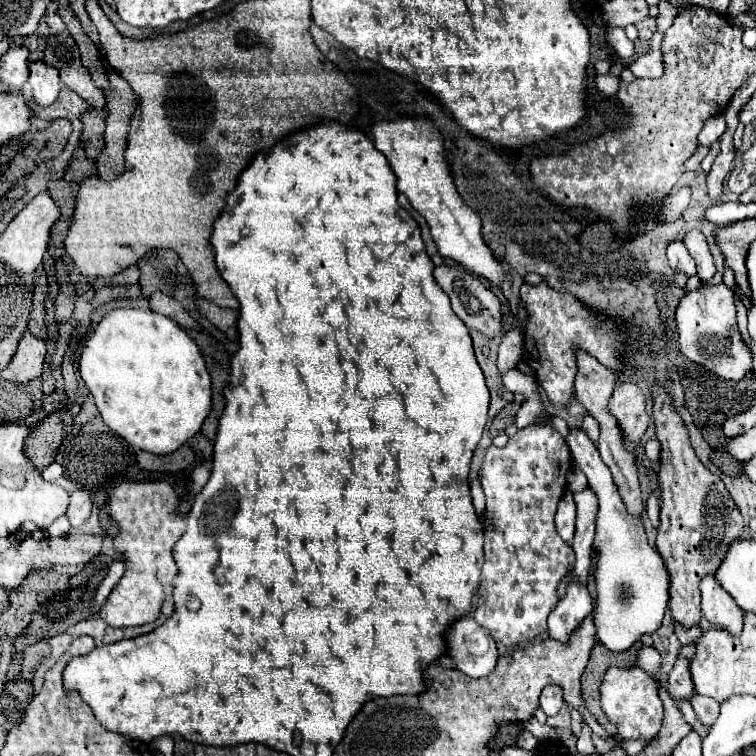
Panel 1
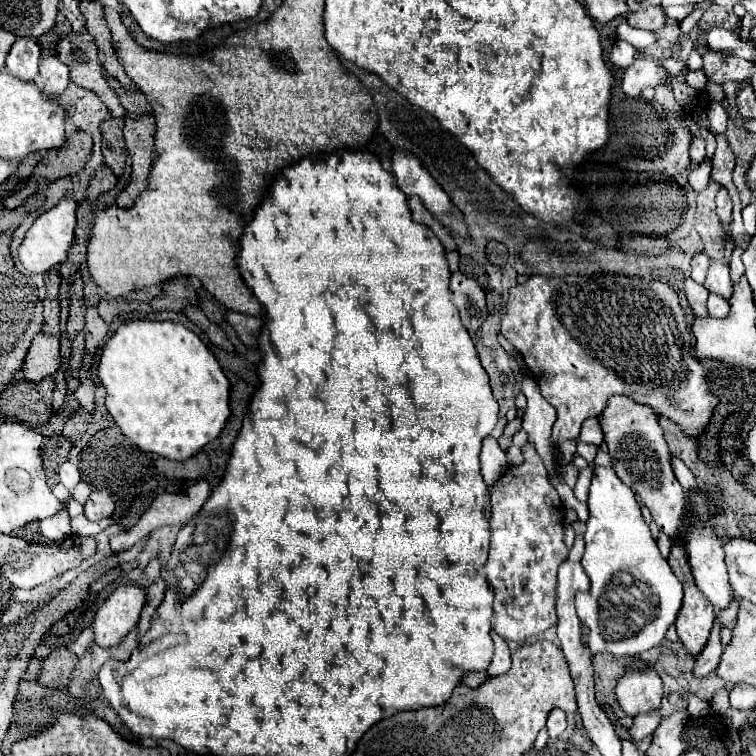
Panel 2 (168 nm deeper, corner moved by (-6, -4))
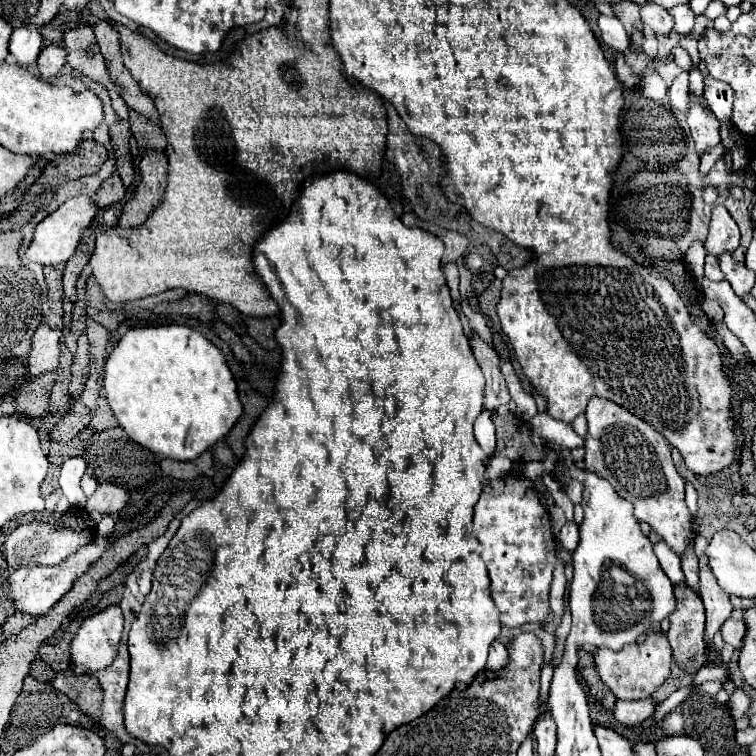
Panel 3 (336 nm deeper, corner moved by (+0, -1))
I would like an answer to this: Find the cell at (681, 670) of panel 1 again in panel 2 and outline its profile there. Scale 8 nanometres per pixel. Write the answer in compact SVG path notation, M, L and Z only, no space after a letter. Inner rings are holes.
M716 620L716 622L714 622L714 628L712 628L712 632L710 632L708 644L706 644L704 650L700 652L700 656L696 656L696 664L694 664L694 674L696 674L696 678L704 678L704 676L708 676L712 670L716 670L716 664L720 662L720 656L722 656L720 630L722 630L722 624Z

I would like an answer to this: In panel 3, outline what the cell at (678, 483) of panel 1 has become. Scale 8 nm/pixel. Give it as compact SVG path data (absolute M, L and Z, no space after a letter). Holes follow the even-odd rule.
M686 583L674 585L676 609L670 615L668 641L672 645L672 657L686 673L696 673L706 657L704 643L704 603L700 595Z

